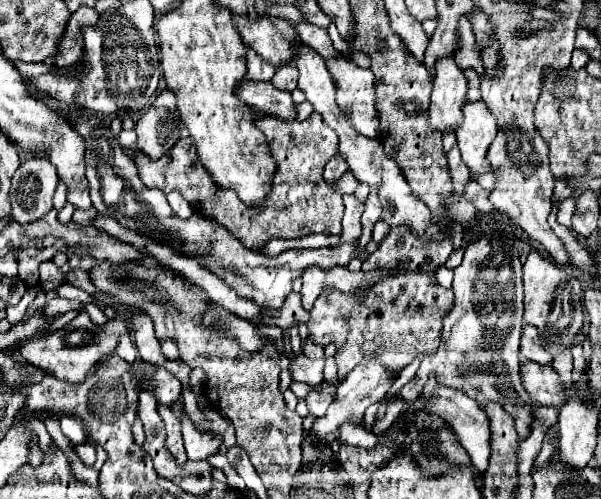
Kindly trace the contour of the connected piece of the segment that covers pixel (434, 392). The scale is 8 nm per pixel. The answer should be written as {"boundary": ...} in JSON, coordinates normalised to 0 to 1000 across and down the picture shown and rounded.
{"boundary":[[[717,754],[714,766],[707,770],[707,790],[700,794],[700,802],[707,802],[707,810],[710,810],[707,822],[710,822],[710,826],[730,830],[730,834],[737,834],[737,838],[747,846],[747,854],[750,854],[750,858],[757,862],[757,870],[764,874],[770,898],[780,906],[787,934],[790,934],[800,950],[807,950],[807,946],[810,946],[810,934],[814,934],[817,912],[814,890],[817,862],[814,862],[814,838],[810,838],[807,826],[794,814],[794,806],[787,806],[780,794],[767,790],[764,782],[747,782],[747,778],[740,778],[740,774],[734,774],[734,770],[727,774],[727,762],[724,762],[720,754]]]}

